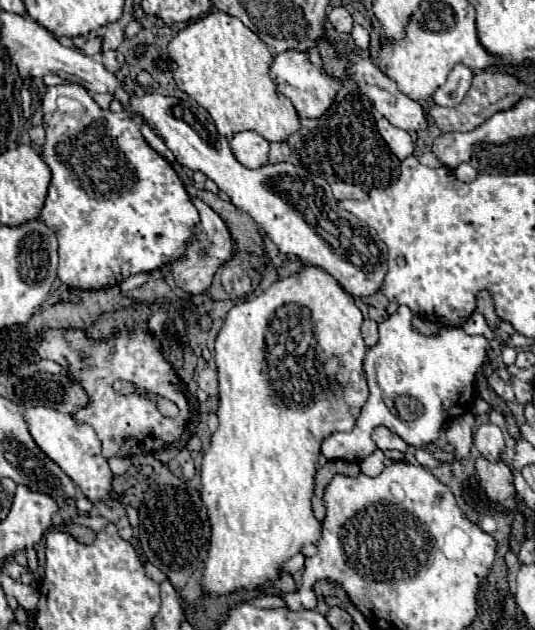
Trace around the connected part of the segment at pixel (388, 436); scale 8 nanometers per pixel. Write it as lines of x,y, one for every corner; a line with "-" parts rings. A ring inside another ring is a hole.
376,427
374,433
372,433
372,439
374,439
374,443
376,443
376,447
378,447
380,451
386,451
386,449
398,449
398,451
404,453
406,447
408,447
406,441
402,441
396,433
392,433
392,431
386,429
386,427

